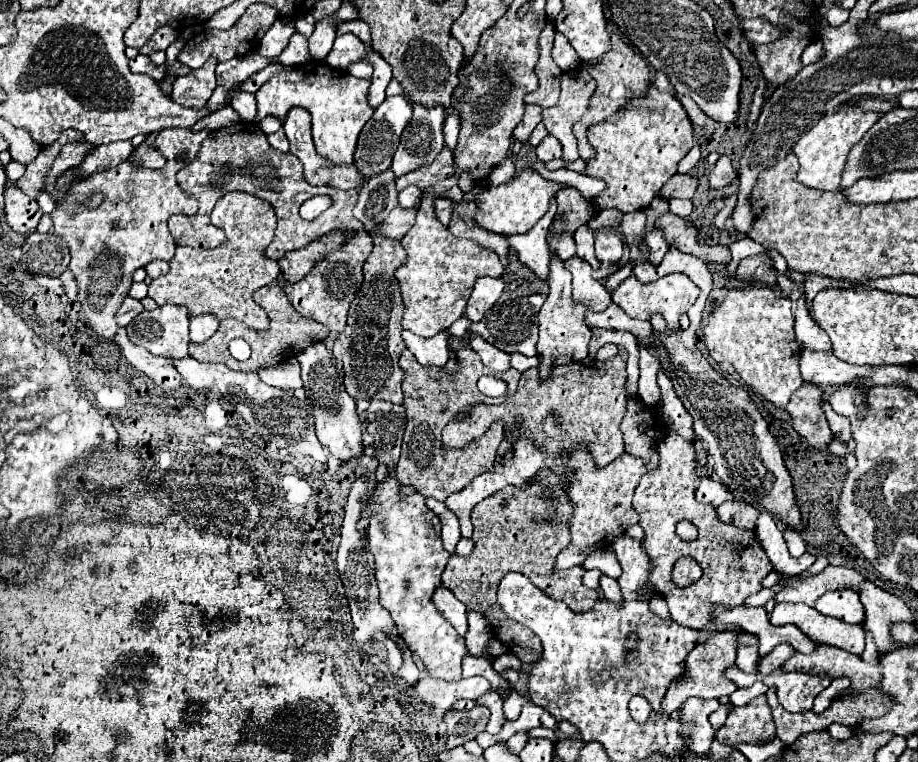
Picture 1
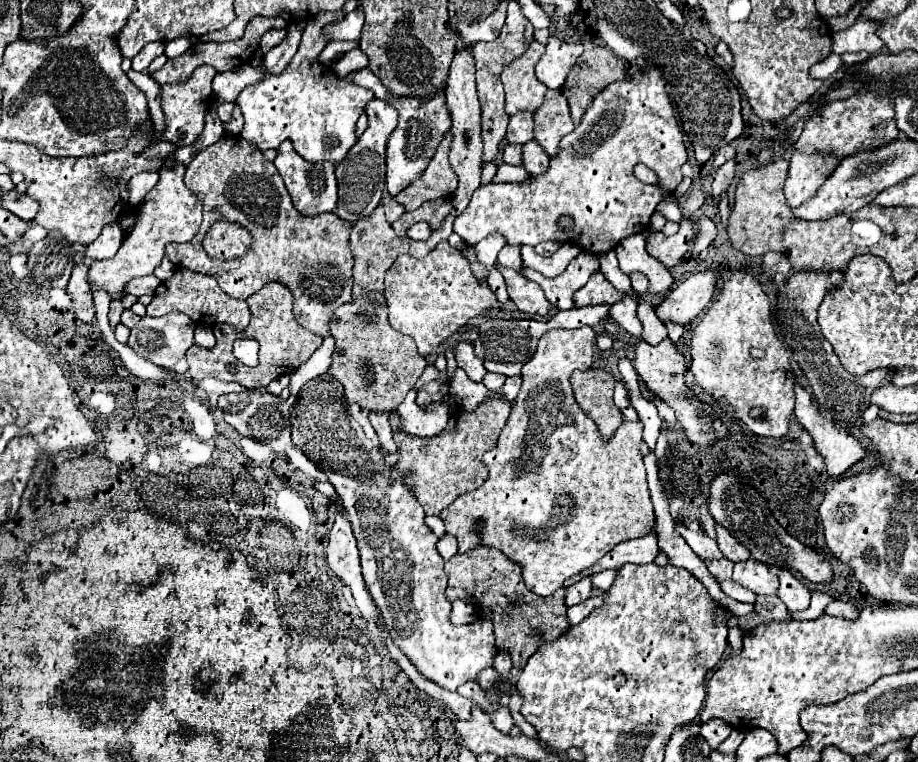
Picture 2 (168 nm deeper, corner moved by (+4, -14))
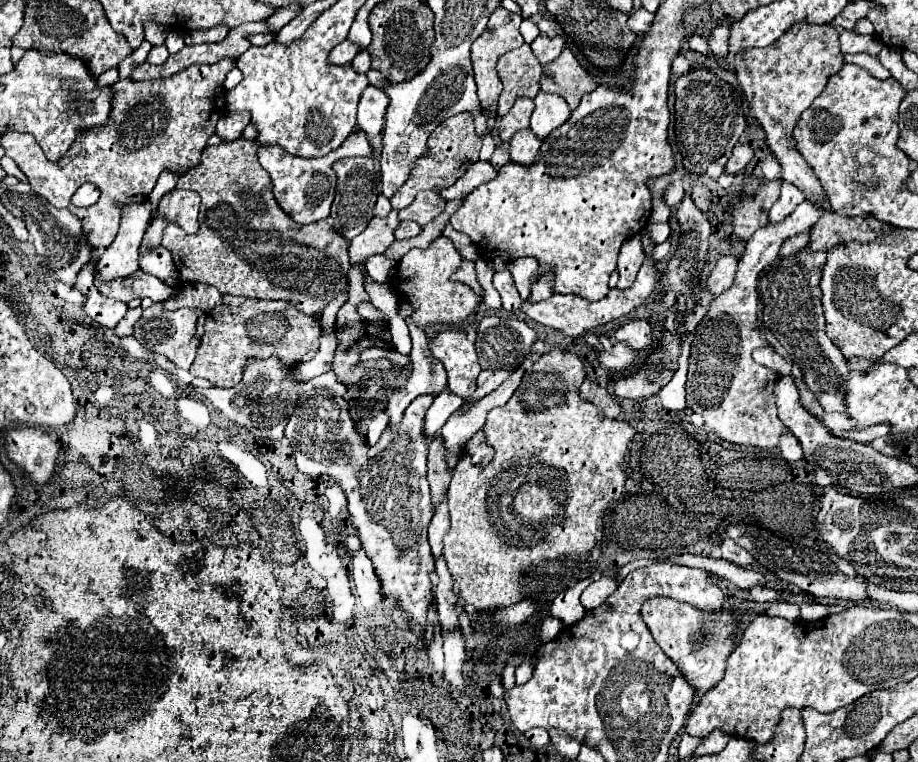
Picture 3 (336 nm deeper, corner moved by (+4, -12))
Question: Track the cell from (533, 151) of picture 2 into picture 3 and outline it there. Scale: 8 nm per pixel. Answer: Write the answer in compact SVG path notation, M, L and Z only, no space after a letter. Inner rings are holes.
M529 128L525 130L517 130L513 134L513 138L509 140L511 148L509 148L509 156L513 162L517 164L533 164L537 152L539 152L539 146L541 146L541 140L537 136L533 136L533 132Z

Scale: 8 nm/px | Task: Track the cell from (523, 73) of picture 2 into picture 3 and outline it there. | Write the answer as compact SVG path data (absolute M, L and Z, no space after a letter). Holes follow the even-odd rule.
M529 44L503 54L497 60L497 72L503 82L503 92L497 100L497 116L505 116L505 112L509 112L517 98L537 96L541 64L539 60L535 60Z

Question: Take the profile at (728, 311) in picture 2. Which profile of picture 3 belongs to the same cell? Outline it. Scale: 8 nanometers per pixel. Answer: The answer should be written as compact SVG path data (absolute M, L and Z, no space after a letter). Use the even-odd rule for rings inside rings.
M805 200L795 208L789 220L781 224L767 224L757 230L747 240L747 248L739 260L733 286L713 300L707 316L697 326L695 338L691 340L689 374L685 384L687 406L701 414L705 426L725 442L771 450L779 444L781 434L787 432L777 418L777 404L773 400L773 386L779 376L773 370L765 370L765 366L751 358L755 348L767 344L767 340L761 338L761 332L757 330L757 278L763 268L767 268L777 258L781 244L787 238L809 230L821 214L825 214L823 208L817 208L817 204L809 204L809 200Z

